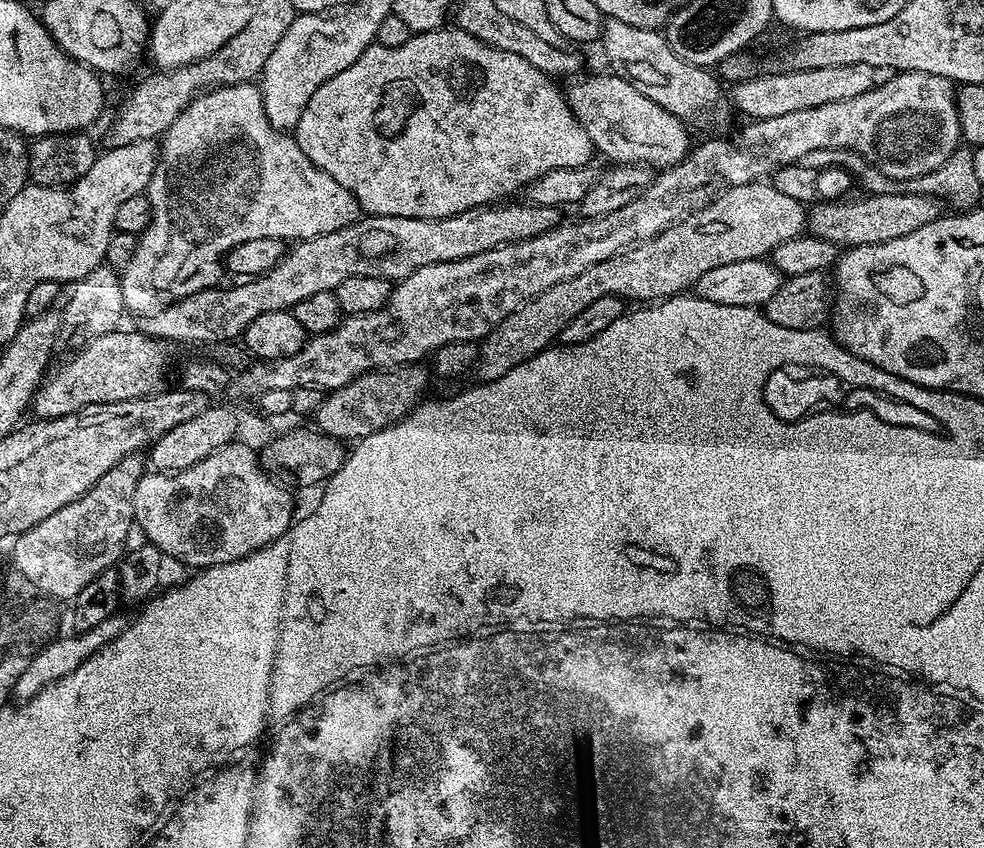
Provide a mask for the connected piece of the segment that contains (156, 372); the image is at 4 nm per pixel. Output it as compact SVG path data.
M117 330L94 338L56 373L45 375L32 395L30 412L37 420L53 420L82 410L86 404L117 404L130 398L152 396L165 387L169 341L146 336L139 330Z

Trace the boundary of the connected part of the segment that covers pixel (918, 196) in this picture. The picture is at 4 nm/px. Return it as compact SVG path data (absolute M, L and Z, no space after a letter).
M923 192L864 194L861 197L861 200L832 200L829 204L813 203L808 212L807 222L811 235L821 236L838 246L848 248L885 244L926 226L926 222L934 222L942 214L941 201Z

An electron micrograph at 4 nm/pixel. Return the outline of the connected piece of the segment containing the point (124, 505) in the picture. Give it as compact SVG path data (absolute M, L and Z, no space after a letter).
M133 454L122 458L118 466L106 470L86 494L82 494L74 502L62 506L62 510L54 510L50 518L42 518L34 526L19 533L12 544L12 588L20 592L24 588L25 597L47 598L53 602L71 602L88 582L93 582L103 571L115 569L120 557L129 543L128 531L134 528L134 486L146 475L146 460L143 455Z

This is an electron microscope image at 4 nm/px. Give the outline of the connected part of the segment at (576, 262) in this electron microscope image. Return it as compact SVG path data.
M897 72L889 77L885 84L884 81L877 83L866 94L858 94L858 98L826 102L826 106L814 106L810 110L794 110L794 114L782 114L779 118L752 120L741 130L737 140L708 140L697 148L695 145L689 151L688 157L663 169L647 190L633 195L632 200L626 202L626 206L614 210L614 214L584 218L579 221L581 224L561 222L546 234L517 244L503 244L501 248L486 250L482 254L474 254L470 258L454 262L434 262L434 266L422 266L422 270L414 270L414 274L399 281L391 289L388 303L384 307L366 314L344 316L334 330L305 339L302 350L298 350L298 354L290 358L253 363L253 368L246 369L237 380L235 377L234 388L242 395L252 398L259 398L266 390L292 392L302 386L331 390L344 387L367 372L419 365L450 342L479 342L523 304L529 304L538 294L550 290L550 286L558 286L558 282L570 282L570 278L578 278L582 270L590 270L590 266L598 266L598 262L606 262L619 252L627 252L637 244L645 244L647 240L665 232L671 224L676 224L691 212L707 206L727 188L764 180L767 172L769 175L782 166L803 161L803 156L811 157L818 150L848 148L851 152L864 156L892 180L909 180L922 174L930 174L938 170L938 166L942 166L942 162L954 155L962 144L957 89L953 81L938 74Z

